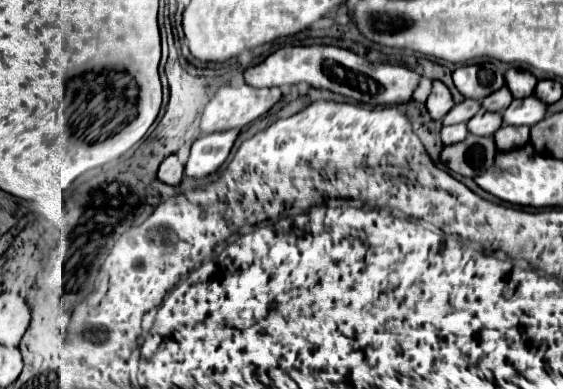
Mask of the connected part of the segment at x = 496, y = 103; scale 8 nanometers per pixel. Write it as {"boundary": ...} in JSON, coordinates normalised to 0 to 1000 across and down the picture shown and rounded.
{"boundary":[[[895,221],[895,226],[888,226],[885,237],[877,237],[877,242],[870,242],[870,247],[863,247],[863,252],[856,257],[856,283],[892,288],[892,283],[899,283],[899,267],[906,267],[906,257],[909,257],[909,242],[906,242],[906,231]]]}

